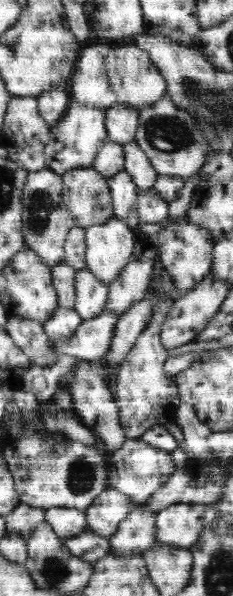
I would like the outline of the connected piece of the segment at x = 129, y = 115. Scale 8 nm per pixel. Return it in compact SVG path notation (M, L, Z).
M114 104L106 109L107 139L119 144L135 141L140 109L124 104Z

